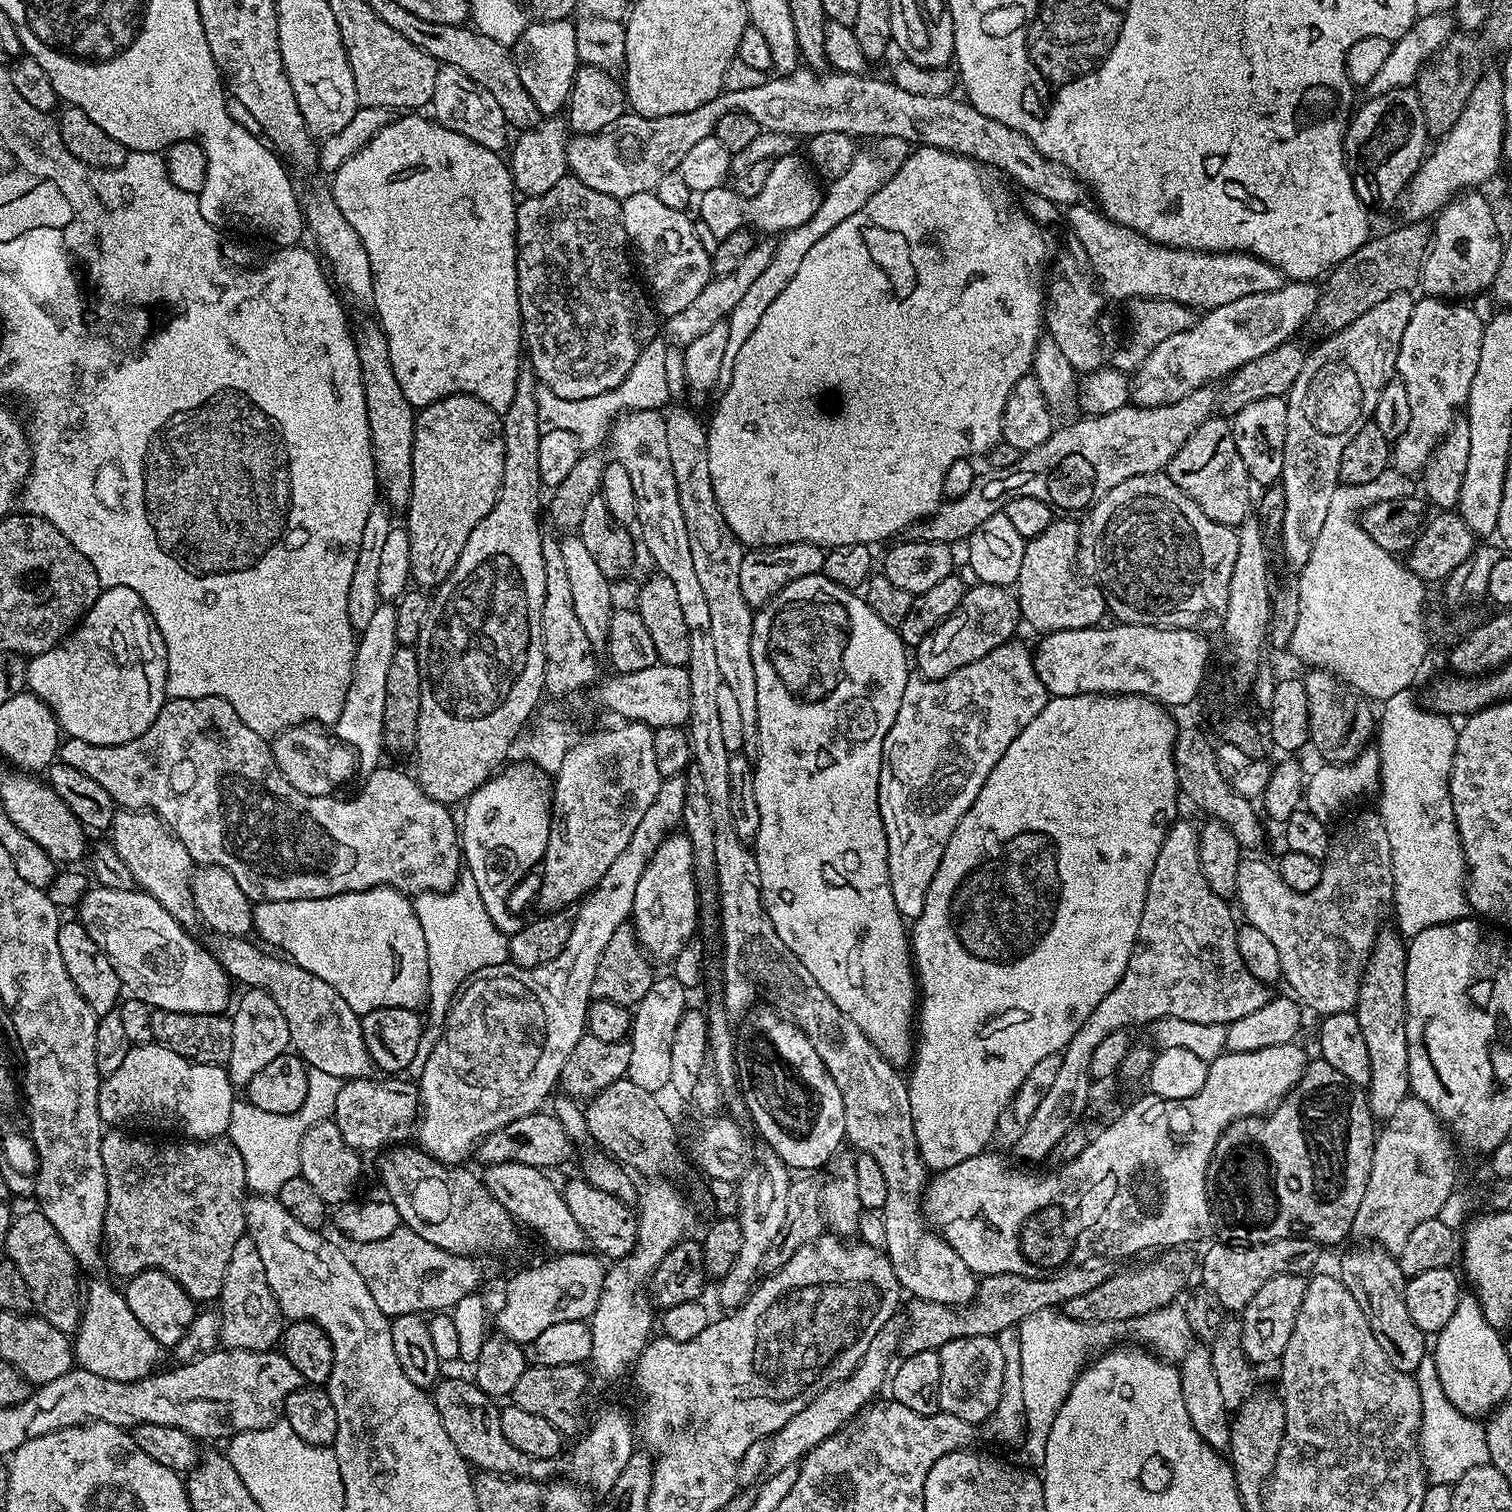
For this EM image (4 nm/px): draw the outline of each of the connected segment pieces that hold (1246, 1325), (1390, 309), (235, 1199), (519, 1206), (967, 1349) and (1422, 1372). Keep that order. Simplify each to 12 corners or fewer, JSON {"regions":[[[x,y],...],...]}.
{"regions":[[[1270,1278],[1239,1317],[1253,1365],[1275,1365],[1308,1280]],[[1414,303],[1323,337],[1287,394],[1279,483],[1299,570],[1340,487],[1342,450],[1396,376]],[[105,1131],[103,1255],[215,1301],[246,1235],[227,1138]],[[518,1162],[490,1164],[484,1185],[553,1253],[586,1237],[563,1191]],[[996,1336],[939,1348],[941,1411],[982,1424],[997,1408]],[[1431,1355],[1414,1379],[1431,1483],[1489,1463],[1484,1429],[1446,1398]]]}

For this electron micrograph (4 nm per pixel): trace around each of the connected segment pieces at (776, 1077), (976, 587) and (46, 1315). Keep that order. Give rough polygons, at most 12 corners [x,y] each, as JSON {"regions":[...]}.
{"regions":[[[753,1007],[738,1092],[789,1169],[846,1140],[841,1091],[803,1027]],[[977,582],[914,652],[919,675],[946,678],[1021,627],[1005,585]],[[39,1210],[17,1215],[2,1246],[35,1313],[76,1333],[80,1267]]]}

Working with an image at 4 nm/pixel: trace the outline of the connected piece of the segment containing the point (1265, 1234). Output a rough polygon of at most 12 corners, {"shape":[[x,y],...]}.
{"shape":[[1313,1059],[1208,1163],[1221,1241],[1340,1244],[1370,1182],[1365,1089]]}

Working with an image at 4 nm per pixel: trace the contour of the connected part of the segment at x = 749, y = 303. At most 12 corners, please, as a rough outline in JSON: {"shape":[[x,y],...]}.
{"shape":[[878,136],[823,189],[814,216],[779,237],[770,266],[726,320],[729,353],[838,222],[904,165],[902,138]]}

